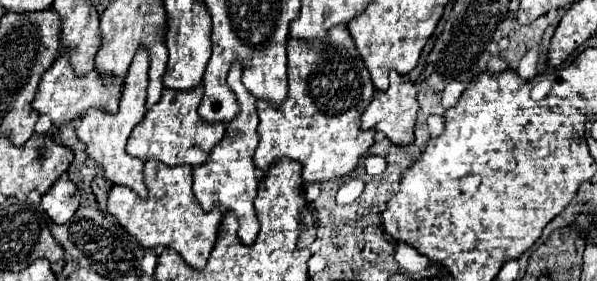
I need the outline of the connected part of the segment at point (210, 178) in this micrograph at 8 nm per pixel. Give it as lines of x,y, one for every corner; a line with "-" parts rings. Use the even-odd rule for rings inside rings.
234,63
228,73
228,85
238,97
240,113
226,125
226,137
214,147
214,153
210,153
210,161
206,165
200,165
194,169
194,195
200,201
204,211
210,211
212,207
220,207
222,211
234,211
240,221
238,237
244,245
252,245
256,235
258,235
258,219
256,219
256,209
254,209
254,197
258,189
258,177
256,177
256,167
254,167
254,149
258,147
258,109
254,97
246,93
246,87
242,85
242,63

